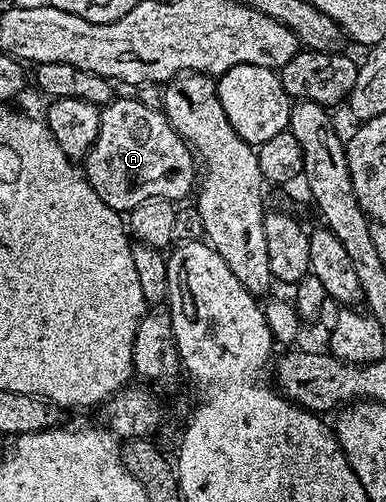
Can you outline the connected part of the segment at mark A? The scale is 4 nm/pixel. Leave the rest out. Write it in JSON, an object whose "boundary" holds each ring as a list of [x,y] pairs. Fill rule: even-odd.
{"boundary":[[[112,99],[99,114],[99,129],[93,146],[85,157],[85,175],[91,188],[113,211],[130,213],[132,208],[141,206],[146,200],[186,201],[197,184],[197,157],[191,147],[173,130],[166,116],[158,107],[150,108],[139,100]]]}

